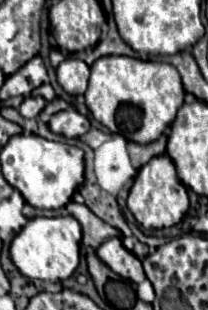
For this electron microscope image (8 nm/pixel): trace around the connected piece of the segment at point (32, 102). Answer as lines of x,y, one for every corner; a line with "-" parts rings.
26,97
18,111
22,117
32,119
32,117
38,117
38,113
44,109
44,105
46,105
46,101
42,97

